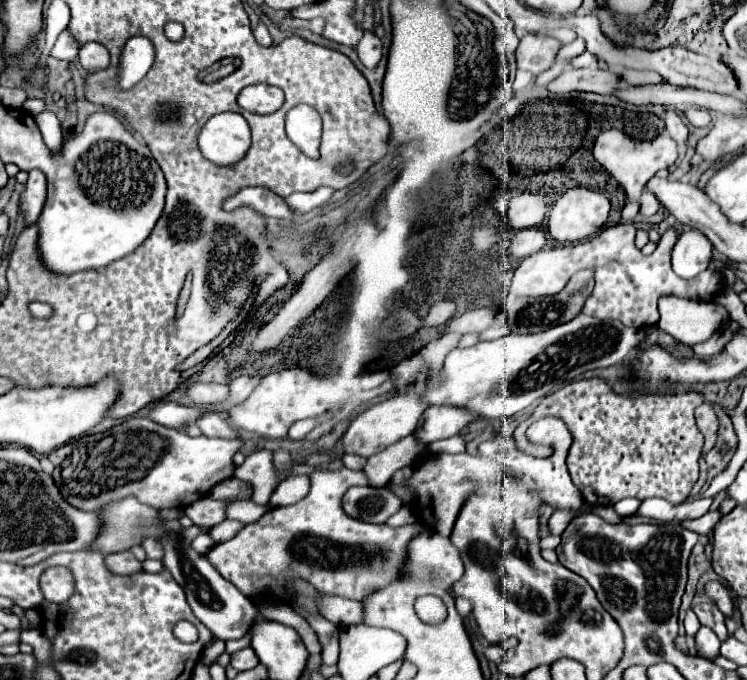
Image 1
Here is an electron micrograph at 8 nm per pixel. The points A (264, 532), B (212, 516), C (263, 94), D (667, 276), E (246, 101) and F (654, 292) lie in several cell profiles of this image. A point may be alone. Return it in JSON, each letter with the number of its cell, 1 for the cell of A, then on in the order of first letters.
{"A":1,"B":2,"C":3,"D":4,"E":3,"F":4}

